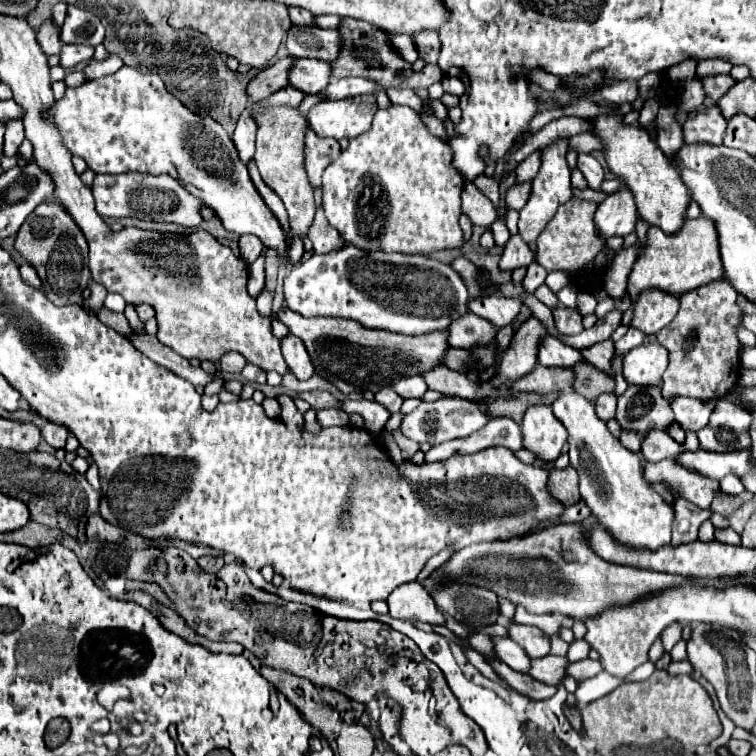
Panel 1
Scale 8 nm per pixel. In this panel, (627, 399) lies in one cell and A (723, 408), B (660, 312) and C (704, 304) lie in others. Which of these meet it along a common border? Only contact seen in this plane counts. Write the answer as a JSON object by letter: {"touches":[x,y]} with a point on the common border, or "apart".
{"A":"apart","B":"apart","C":{"touches":[662,394]}}

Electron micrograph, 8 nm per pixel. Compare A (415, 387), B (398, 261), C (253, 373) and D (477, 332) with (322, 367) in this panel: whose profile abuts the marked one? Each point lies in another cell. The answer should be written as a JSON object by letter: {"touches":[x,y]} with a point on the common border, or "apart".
{"A":{"touches":[407,378]},"B":{"touches":[360,323]},"C":"apart","D":{"touches":[448,340]}}

